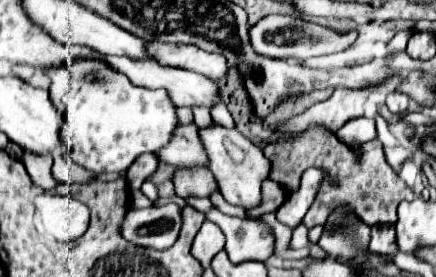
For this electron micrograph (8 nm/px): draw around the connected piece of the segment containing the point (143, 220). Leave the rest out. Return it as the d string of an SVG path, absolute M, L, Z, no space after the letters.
M176 203L150 205L144 209L130 207L122 221L122 237L142 247L166 249L178 239L180 227L182 217Z

